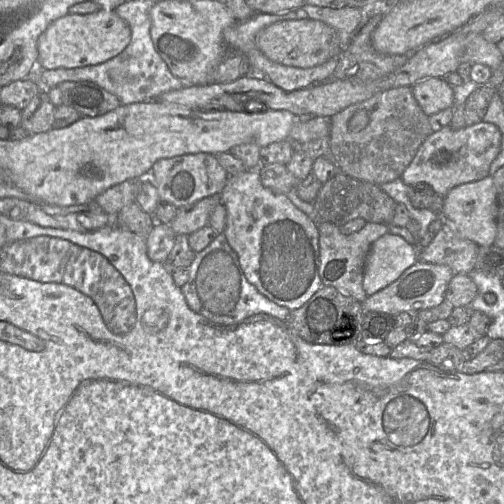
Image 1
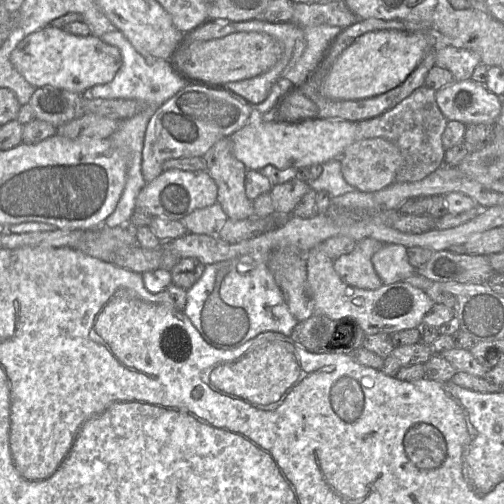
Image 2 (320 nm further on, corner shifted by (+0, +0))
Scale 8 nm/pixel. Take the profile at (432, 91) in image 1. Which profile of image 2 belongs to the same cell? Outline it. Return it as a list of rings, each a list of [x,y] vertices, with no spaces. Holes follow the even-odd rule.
[[[472,80],[454,81],[437,90],[435,100],[448,121],[469,124],[496,124],[502,98]]]

